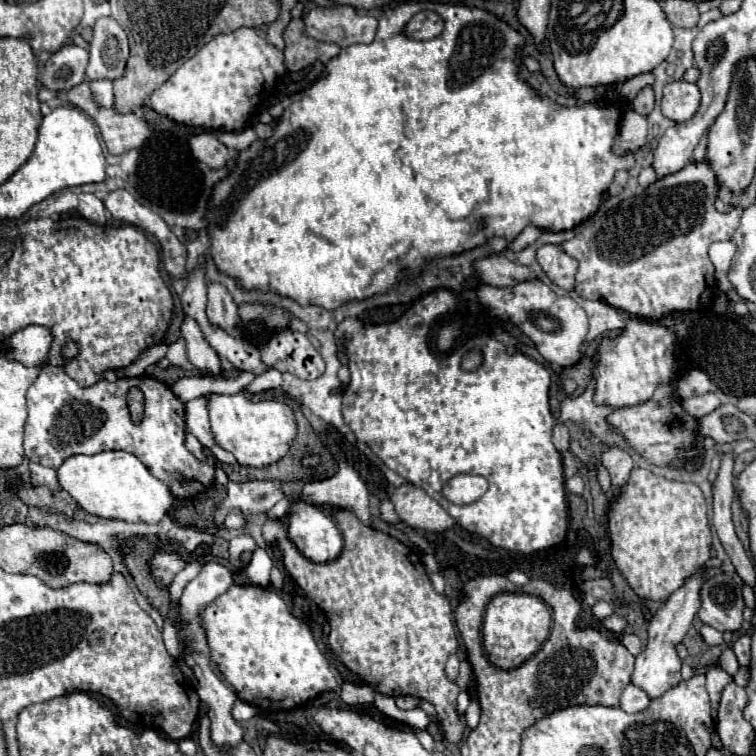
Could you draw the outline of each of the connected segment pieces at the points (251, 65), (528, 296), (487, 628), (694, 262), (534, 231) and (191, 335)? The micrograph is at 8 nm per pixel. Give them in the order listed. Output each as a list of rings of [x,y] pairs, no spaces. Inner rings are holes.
[[[239,28],[207,42],[151,94],[149,104],[157,114],[179,124],[213,132],[237,132],[245,128],[253,106],[277,86],[285,72],[283,52],[277,46],[267,44],[255,28]]]
[[[533,278],[519,282],[513,288],[495,288],[483,284],[479,288],[479,302],[487,308],[489,316],[513,322],[537,346],[539,354],[547,362],[557,364],[561,368],[579,362],[581,346],[585,342],[589,324],[583,308],[579,308],[579,304],[575,304],[575,300],[571,300],[569,296],[557,296],[547,284]],[[507,294],[511,294],[509,300],[505,300]]]
[[[497,594],[484,614],[482,641],[489,658],[495,660],[499,668],[517,668],[527,658],[531,658],[549,636],[549,608],[543,600],[529,594]]]
[[[689,162],[677,174],[657,180],[633,198],[637,200],[637,220],[633,220],[635,214],[629,220],[631,210],[609,212],[595,226],[587,226],[573,240],[563,242],[561,250],[579,262],[575,292],[587,300],[605,300],[613,308],[649,320],[709,304],[717,284],[707,250],[713,242],[729,240],[741,218],[741,212],[717,212],[717,194],[719,184],[709,162]]]
[[[527,226],[527,228],[523,228],[521,234],[517,234],[515,240],[509,242],[509,248],[507,248],[507,250],[512,252],[523,250],[532,245],[533,242],[539,238],[539,234],[541,234],[539,228],[535,228],[535,226]]]
[[[185,318],[181,326],[181,336],[185,338],[187,358],[195,368],[199,368],[205,376],[219,376],[223,372],[217,352],[205,342],[203,332],[193,318]]]

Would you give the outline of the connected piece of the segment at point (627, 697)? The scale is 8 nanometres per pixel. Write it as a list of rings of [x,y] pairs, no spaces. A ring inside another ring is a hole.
[[[629,684],[621,694],[621,710],[629,712],[629,714],[641,712],[643,708],[647,708],[647,704],[649,704],[649,696],[633,684]]]

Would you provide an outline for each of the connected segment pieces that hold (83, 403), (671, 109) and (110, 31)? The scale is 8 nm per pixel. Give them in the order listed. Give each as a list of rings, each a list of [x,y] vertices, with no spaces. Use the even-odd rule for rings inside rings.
[[[47,366],[39,372],[37,380],[27,392],[27,410],[25,456],[31,462],[59,468],[59,464],[73,454],[91,456],[103,450],[125,450],[147,464],[153,476],[167,482],[175,498],[195,498],[215,482],[213,468],[197,462],[195,456],[185,448],[184,403],[177,400],[169,386],[155,378],[139,376],[117,378],[115,382],[99,380],[93,386],[79,388],[79,384],[69,378],[61,366]],[[131,386],[141,388],[145,394],[145,414],[139,424],[131,420],[127,408],[127,392]]]
[[[671,82],[663,88],[663,100],[661,100],[661,110],[663,116],[675,120],[675,122],[685,122],[695,116],[699,110],[699,100],[701,92],[697,84],[693,82]]]
[[[101,18],[93,26],[93,40],[89,48],[87,78],[89,80],[117,80],[125,72],[129,58],[127,34],[113,18]]]

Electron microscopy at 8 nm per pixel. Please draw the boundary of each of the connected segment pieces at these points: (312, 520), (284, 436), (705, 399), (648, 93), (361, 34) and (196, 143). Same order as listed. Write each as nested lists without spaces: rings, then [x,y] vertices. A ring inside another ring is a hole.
[[[293,504],[289,510],[289,538],[297,546],[297,550],[313,560],[313,562],[331,562],[335,560],[343,550],[343,536],[337,530],[337,524],[333,518],[325,518],[325,514],[315,508],[313,504]]]
[[[241,390],[237,394],[209,394],[207,398],[209,422],[217,446],[231,452],[239,464],[265,468],[283,458],[297,436],[297,422],[291,406],[279,400],[253,402],[251,394]]]
[[[707,392],[703,396],[693,396],[689,400],[683,400],[683,406],[685,406],[687,414],[691,414],[695,418],[701,418],[701,416],[711,414],[715,408],[719,408],[721,402],[713,392]]]
[[[645,86],[645,88],[637,94],[637,98],[633,100],[633,110],[639,112],[639,114],[643,114],[643,116],[647,116],[647,114],[653,110],[653,106],[655,106],[653,86]]]
[[[351,6],[313,8],[303,16],[305,32],[321,42],[333,42],[341,48],[363,42],[369,44],[377,32],[377,20],[359,16]]]
[[[201,132],[191,136],[189,148],[191,152],[195,152],[195,158],[209,168],[223,168],[229,160],[229,150],[217,140],[213,132]]]

